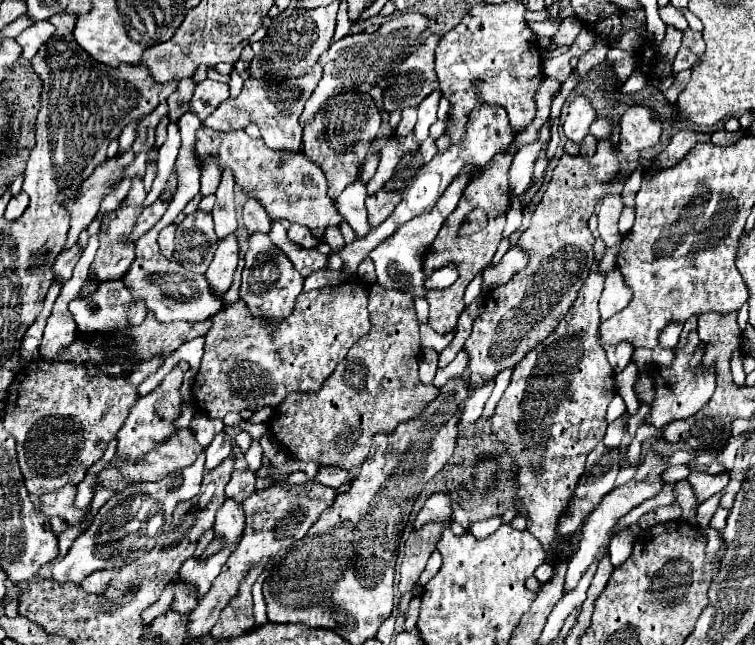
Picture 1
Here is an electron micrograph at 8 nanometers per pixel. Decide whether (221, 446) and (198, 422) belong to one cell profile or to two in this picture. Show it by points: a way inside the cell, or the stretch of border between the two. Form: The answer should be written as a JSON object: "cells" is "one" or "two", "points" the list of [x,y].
{"cells":"two","points":[[205,449],[210,445],[210,442],[213,441],[213,439],[219,433],[223,432],[223,429],[226,426]]}

